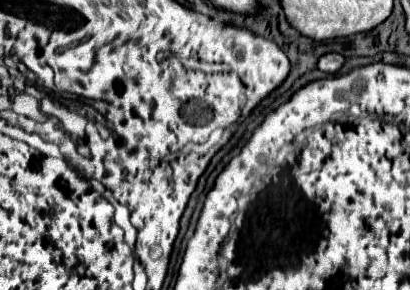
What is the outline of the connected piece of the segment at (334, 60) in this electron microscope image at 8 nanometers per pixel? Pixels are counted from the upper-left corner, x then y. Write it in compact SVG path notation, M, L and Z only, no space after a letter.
M327 53L327 55L323 55L319 59L319 69L323 73L333 75L333 73L337 73L343 67L343 63L345 63L345 57L343 55L339 55L339 53Z

